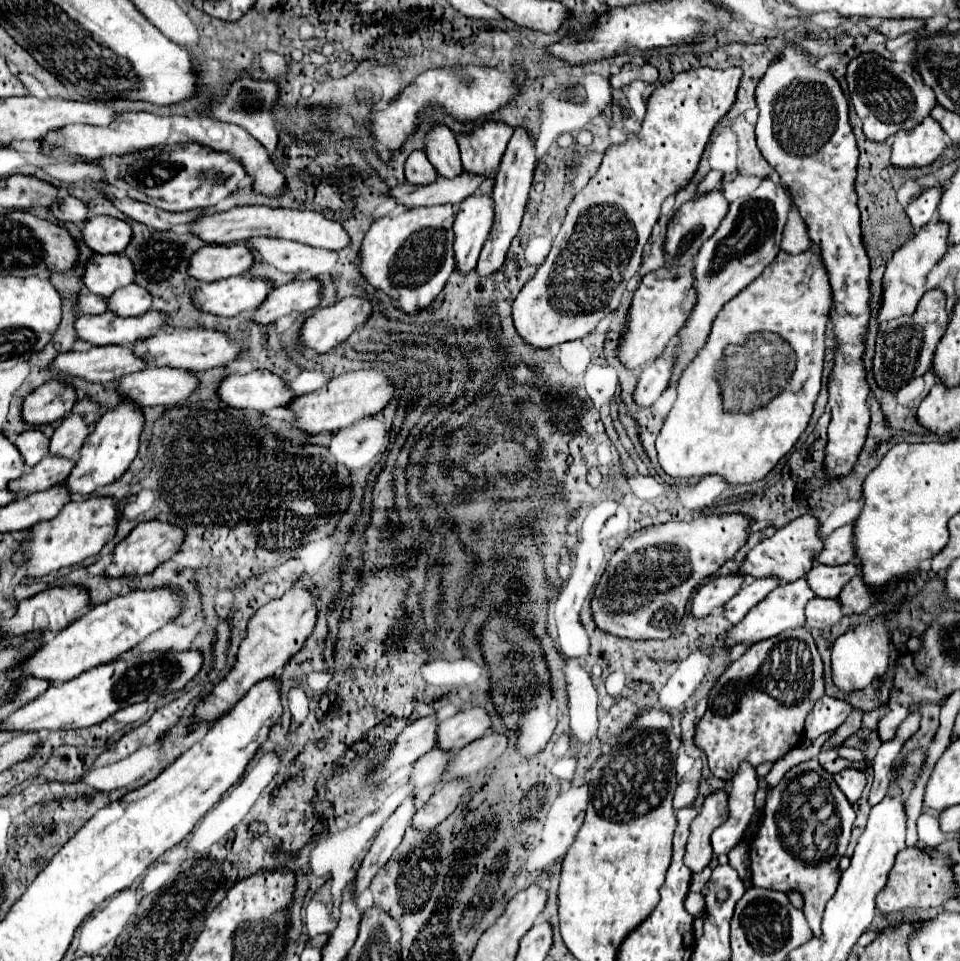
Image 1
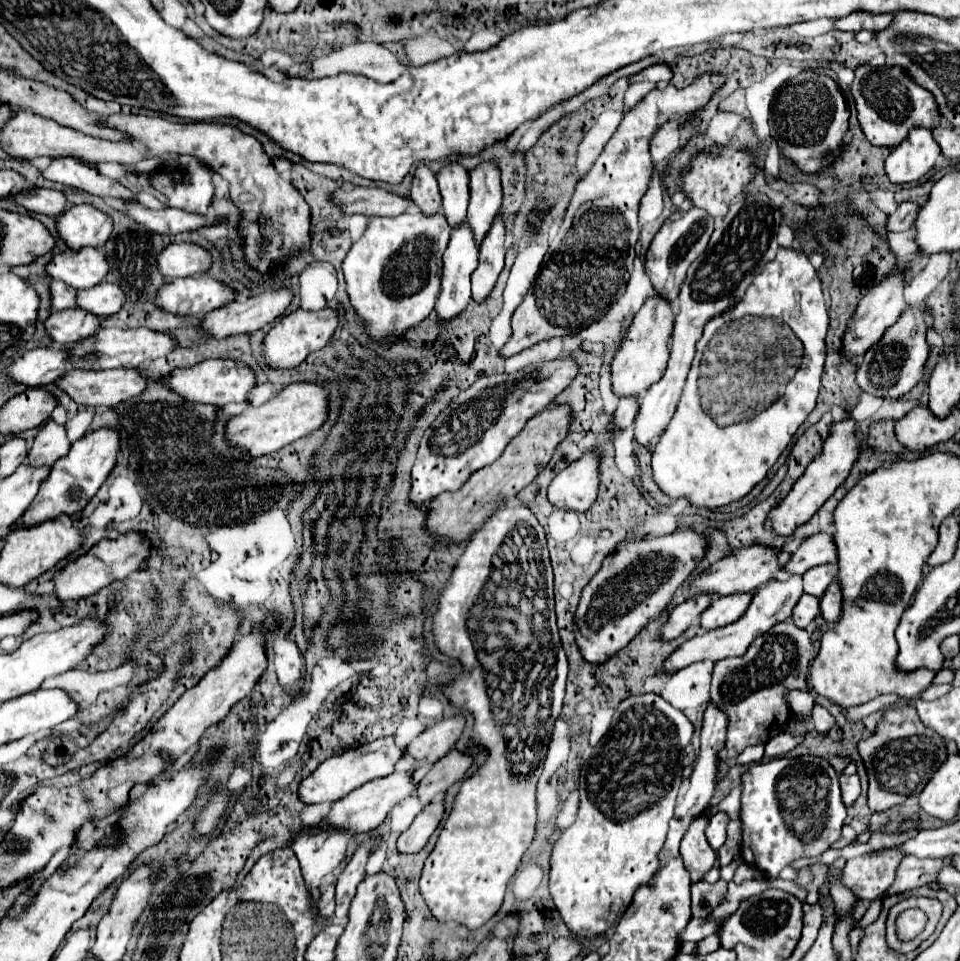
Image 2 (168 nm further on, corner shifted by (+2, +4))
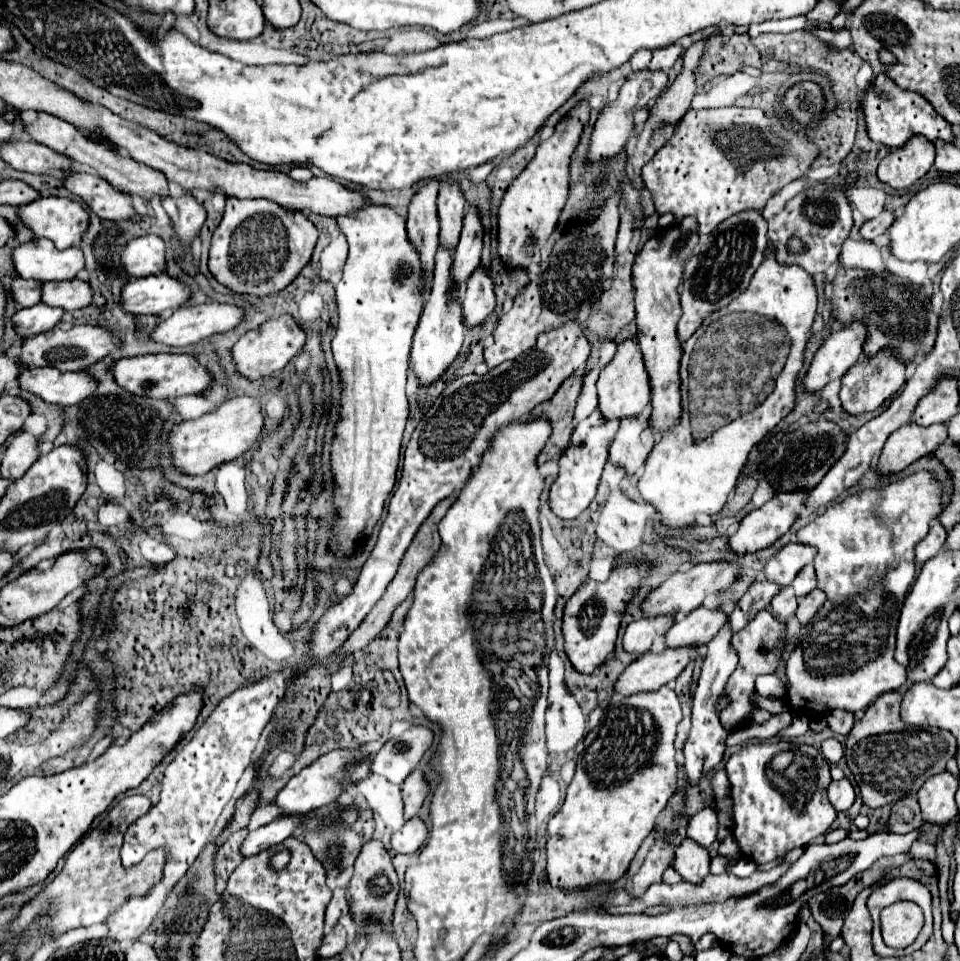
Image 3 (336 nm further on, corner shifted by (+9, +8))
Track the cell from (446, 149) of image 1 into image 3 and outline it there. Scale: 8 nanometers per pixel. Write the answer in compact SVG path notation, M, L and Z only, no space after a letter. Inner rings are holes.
M442 182L438 194L438 216L440 216L440 246L446 250L454 250L458 246L464 220L464 206L466 200L458 184Z

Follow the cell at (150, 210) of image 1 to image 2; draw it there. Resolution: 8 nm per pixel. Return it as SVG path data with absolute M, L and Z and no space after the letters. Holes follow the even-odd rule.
M55 158L49 168L43 170L43 176L51 182L61 182L65 186L75 186L83 192L95 194L95 196L111 196L117 200L127 202L127 198L135 198L135 192L131 192L127 186L119 184L117 180L111 180L103 176L97 166L87 164L77 158Z

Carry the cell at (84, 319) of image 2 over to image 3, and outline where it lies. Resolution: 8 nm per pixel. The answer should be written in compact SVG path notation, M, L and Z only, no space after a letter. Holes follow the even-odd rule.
M40 302L36 306L18 310L12 316L12 326L20 338L30 338L40 332L52 330L60 322L62 314L64 314L64 310L52 308L52 306L46 306Z

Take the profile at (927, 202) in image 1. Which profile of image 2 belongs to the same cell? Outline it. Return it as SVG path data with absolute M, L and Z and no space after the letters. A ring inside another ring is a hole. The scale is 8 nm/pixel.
M901 202L897 206L897 210L889 216L887 230L889 232L901 232L901 230L911 228L915 218L917 218L917 214L919 214L919 204L915 204L915 202Z

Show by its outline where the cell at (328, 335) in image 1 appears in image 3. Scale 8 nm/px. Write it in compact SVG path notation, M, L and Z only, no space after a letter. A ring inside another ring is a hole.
M284 314L278 318L270 318L264 324L260 324L258 328L246 332L232 346L232 360L236 364L236 370L244 378L258 380L258 378L266 378L266 376L272 376L274 372L282 370L298 354L298 350L302 350L304 342L306 342L304 332L296 326L296 322L290 314Z

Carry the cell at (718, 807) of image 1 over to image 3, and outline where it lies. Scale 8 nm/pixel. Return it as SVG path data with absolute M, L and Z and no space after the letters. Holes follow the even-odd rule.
M686 838L682 846L676 850L674 870L682 876L682 880L690 884L700 884L710 872L708 850Z

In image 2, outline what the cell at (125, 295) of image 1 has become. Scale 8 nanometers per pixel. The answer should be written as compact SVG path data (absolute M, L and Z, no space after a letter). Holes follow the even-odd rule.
M101 282L101 286L89 288L89 290L79 290L77 294L77 304L79 308L93 312L97 316L113 316L123 308L125 294L119 290L119 286L111 282Z

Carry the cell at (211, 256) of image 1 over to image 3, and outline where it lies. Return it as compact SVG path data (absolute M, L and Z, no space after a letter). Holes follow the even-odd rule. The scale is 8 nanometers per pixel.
M142 236L134 238L124 246L120 262L128 276L142 278L150 274L162 274L166 270L164 262L164 242L158 236Z

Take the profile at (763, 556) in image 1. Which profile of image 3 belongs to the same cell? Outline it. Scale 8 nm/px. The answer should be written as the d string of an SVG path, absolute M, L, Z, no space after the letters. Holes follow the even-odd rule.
M712 562L712 564L696 564L686 572L674 572L658 588L648 592L646 600L642 602L642 614L650 616L650 618L654 618L654 616L678 618L682 614L688 614L694 608L702 606L702 602L708 594L726 590L732 584L732 580L736 578L736 570L738 570L738 566L732 562Z

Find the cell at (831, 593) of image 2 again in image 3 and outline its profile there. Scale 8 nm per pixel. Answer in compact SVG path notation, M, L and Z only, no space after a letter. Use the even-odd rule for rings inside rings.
M812 590L808 596L804 596L804 598L800 598L800 602L798 602L798 608L796 608L796 618L798 618L798 622L800 624L806 624L816 612L818 612L818 608L824 604L824 600L826 600L826 596L822 594L822 590Z

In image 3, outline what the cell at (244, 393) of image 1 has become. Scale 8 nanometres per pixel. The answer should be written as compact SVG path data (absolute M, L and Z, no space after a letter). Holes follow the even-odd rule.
M146 354L146 356L132 356L120 358L110 372L120 388L148 398L176 398L186 394L200 394L210 384L210 374L198 360L190 354Z

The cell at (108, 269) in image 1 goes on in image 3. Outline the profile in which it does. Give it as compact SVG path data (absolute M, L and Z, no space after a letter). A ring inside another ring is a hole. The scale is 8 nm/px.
M34 238L12 250L14 270L20 278L50 282L76 278L84 268L84 256L80 248L56 250L48 238Z

